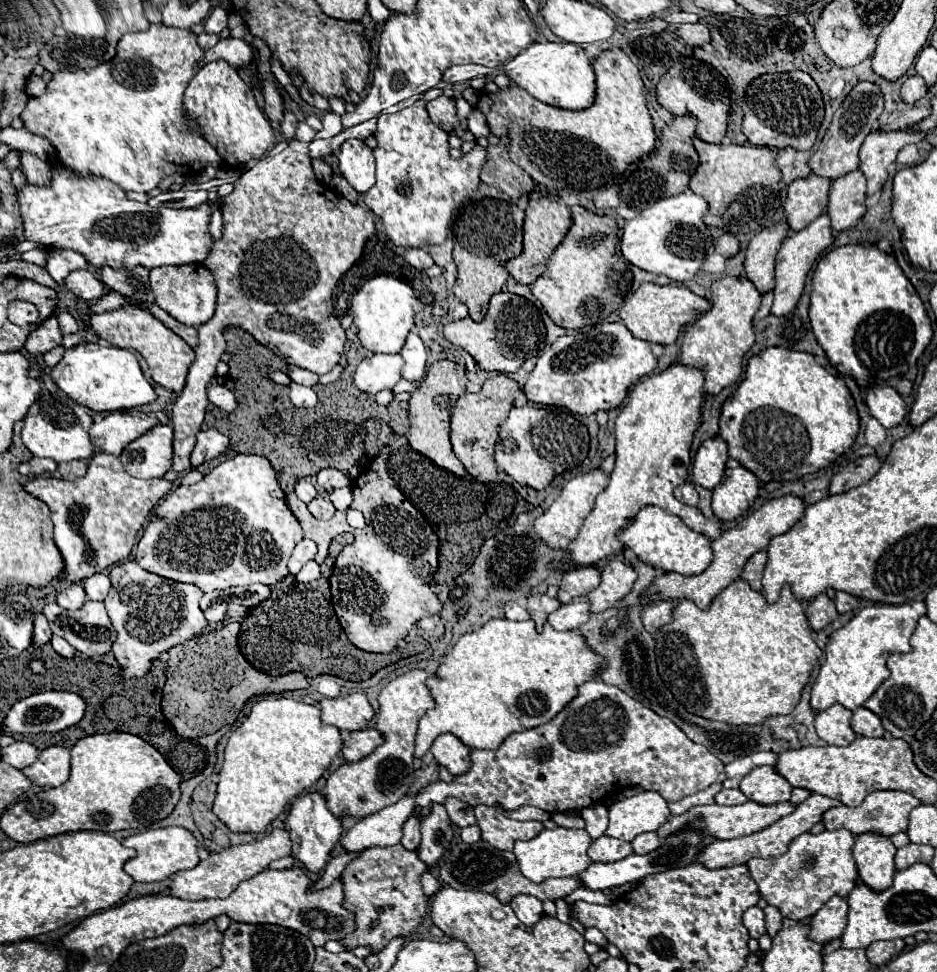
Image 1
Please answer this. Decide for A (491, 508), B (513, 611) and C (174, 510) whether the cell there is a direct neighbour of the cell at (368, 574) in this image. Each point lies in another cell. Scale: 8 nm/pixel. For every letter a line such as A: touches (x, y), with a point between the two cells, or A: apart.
A: touches (403, 492)
B: apart
C: touches (293, 515)

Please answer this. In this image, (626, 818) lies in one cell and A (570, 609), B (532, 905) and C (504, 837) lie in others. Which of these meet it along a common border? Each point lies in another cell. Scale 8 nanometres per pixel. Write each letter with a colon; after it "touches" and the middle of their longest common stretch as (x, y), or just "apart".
A: apart
B: apart
C: apart

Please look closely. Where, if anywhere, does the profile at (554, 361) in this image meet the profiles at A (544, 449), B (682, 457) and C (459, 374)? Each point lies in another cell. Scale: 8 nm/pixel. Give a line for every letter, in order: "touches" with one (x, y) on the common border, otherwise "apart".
A: touches (552, 406)
B: touches (634, 385)
C: apart

